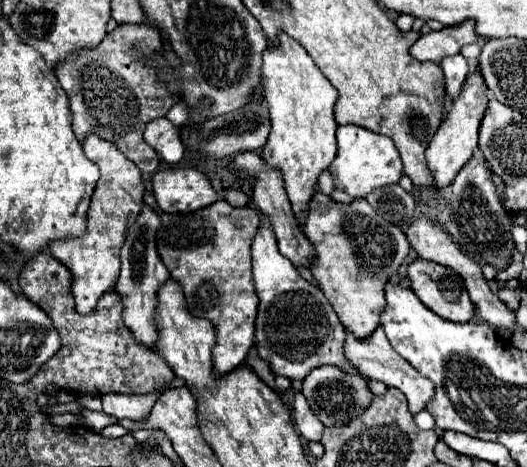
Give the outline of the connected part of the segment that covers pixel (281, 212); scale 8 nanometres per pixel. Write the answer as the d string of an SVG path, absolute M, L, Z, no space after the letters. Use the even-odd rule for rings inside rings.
M245 151L245 153L237 153L233 157L233 167L241 173L245 173L247 177L253 179L253 203L255 207L259 209L259 213L263 217L269 219L271 223L271 229L277 237L277 245L279 245L279 251L293 263L293 265L309 265L311 261L311 255L315 255L313 251L313 245L307 241L307 237L303 235L303 231L299 229L297 225L297 219L291 211L291 203L287 199L287 193L285 193L285 185L283 185L283 175L277 167L271 167L259 153L255 151Z

